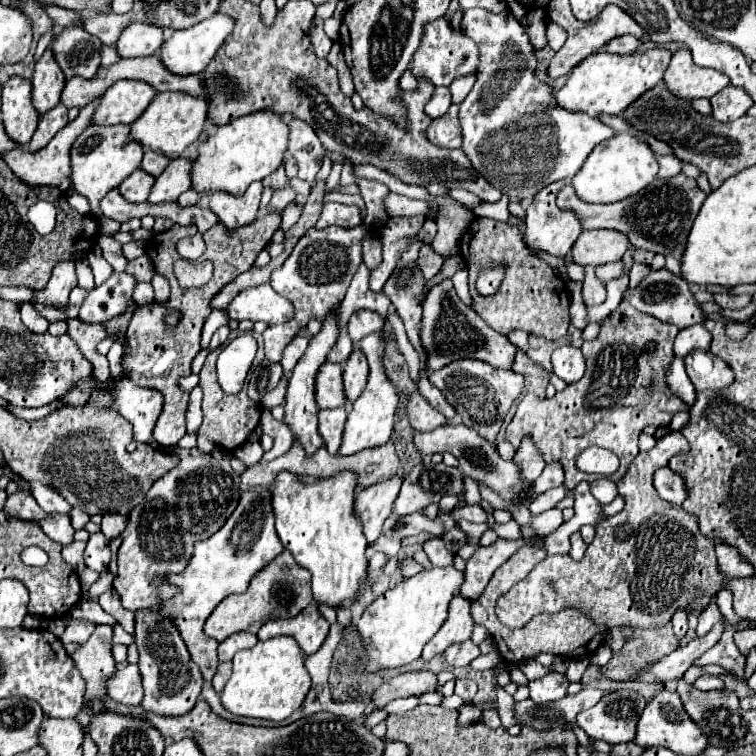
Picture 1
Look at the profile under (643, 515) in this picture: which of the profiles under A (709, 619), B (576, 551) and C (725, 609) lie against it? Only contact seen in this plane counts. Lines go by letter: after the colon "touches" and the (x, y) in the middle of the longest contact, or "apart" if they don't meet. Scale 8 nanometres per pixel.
A: touches (706, 607)
B: touches (581, 558)
C: touches (717, 594)

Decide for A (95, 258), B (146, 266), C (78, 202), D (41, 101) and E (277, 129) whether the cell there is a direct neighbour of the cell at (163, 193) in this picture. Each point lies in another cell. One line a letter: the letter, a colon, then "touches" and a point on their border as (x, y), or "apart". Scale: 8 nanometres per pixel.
A: apart
B: apart
C: apart
D: apart
E: touches (189, 174)

